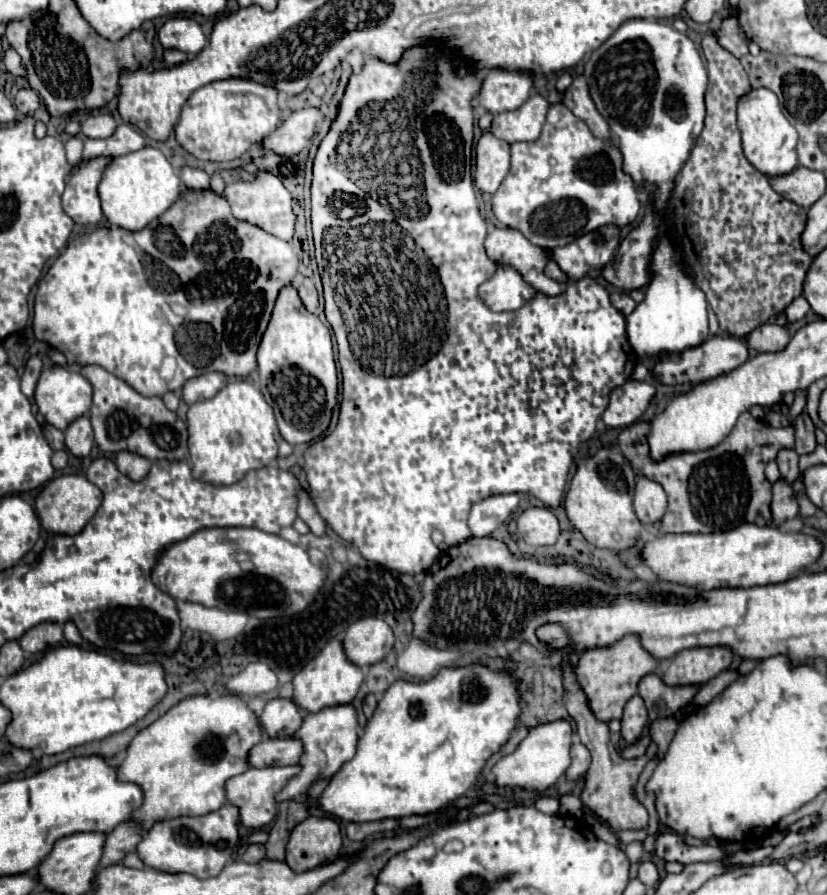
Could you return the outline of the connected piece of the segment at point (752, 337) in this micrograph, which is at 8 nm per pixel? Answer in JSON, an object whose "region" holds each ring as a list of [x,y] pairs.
{"region":[[[762,324],[748,334],[748,348],[756,352],[778,352],[790,342],[786,328],[776,324]]]}

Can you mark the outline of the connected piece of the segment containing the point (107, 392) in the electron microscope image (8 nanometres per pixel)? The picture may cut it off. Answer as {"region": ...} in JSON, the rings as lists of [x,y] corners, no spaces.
{"region":[[[84,366],[82,376],[94,386],[94,400],[90,408],[90,420],[96,436],[96,444],[104,452],[122,452],[124,448],[136,452],[148,460],[184,460],[188,454],[188,432],[180,416],[164,406],[160,398],[146,398],[138,394],[118,376],[110,374],[102,366]]]}

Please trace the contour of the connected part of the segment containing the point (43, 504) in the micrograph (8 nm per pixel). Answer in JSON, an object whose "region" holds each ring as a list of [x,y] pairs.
{"region":[[[58,476],[50,480],[42,492],[36,498],[38,516],[42,520],[42,526],[52,534],[74,534],[80,532],[86,526],[86,520],[94,516],[94,512],[102,504],[102,492],[98,486],[94,486],[86,476]]]}

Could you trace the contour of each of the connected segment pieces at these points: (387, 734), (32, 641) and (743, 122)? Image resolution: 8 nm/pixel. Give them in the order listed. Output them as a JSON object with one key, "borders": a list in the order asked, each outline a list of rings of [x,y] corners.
{"borders":[[[[472,664],[472,666],[464,666],[464,668],[442,668],[432,680],[428,682],[404,682],[398,680],[394,682],[386,694],[382,696],[382,700],[378,702],[372,718],[368,718],[364,732],[358,738],[358,752],[352,760],[348,760],[328,782],[328,786],[324,788],[324,792],[318,798],[320,810],[324,810],[326,814],[332,814],[344,822],[380,822],[384,818],[402,818],[402,816],[412,816],[412,814],[430,814],[436,812],[440,808],[446,808],[452,800],[464,796],[476,782],[480,770],[484,768],[486,760],[492,756],[492,752],[498,752],[500,746],[508,740],[508,736],[514,732],[516,728],[516,718],[520,714],[520,698],[516,694],[514,688],[514,680],[510,678],[508,672],[492,672],[490,668],[482,666],[482,664]]],[[[46,622],[46,624],[38,624],[38,626],[30,628],[30,632],[26,632],[20,638],[20,648],[30,654],[40,654],[40,652],[46,652],[48,648],[60,644],[62,638],[64,638],[62,626]]],[[[766,88],[750,90],[750,94],[746,94],[738,102],[738,128],[742,132],[744,156],[760,174],[764,174],[768,178],[776,178],[776,176],[792,174],[798,168],[798,160],[796,160],[798,132],[784,118],[774,92],[770,92]]]]}

